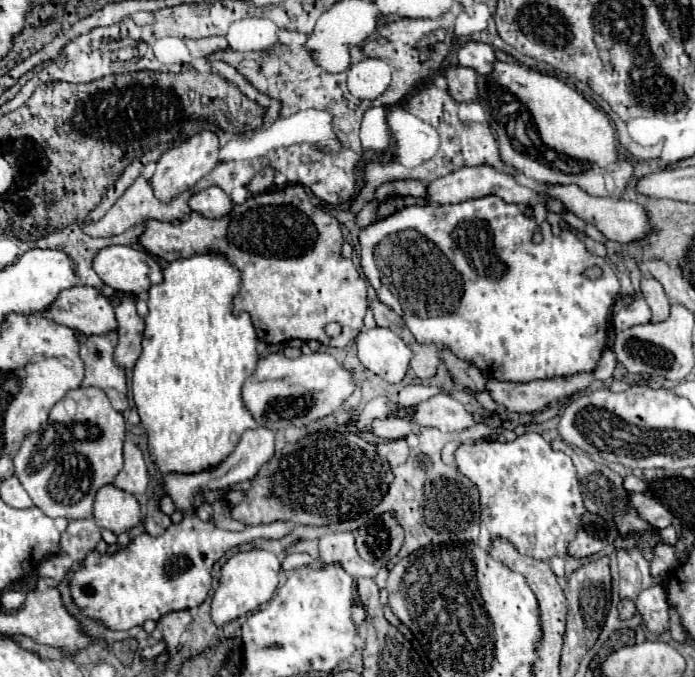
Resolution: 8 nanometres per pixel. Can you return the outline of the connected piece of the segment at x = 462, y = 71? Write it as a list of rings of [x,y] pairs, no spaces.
[[[447,68],[445,78],[449,84],[449,94],[457,102],[475,102],[477,100],[477,72],[471,68]]]

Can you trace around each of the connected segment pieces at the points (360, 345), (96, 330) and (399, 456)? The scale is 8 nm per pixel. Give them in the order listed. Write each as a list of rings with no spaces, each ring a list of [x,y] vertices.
[[[389,328],[363,330],[357,336],[357,350],[361,364],[381,376],[385,382],[397,384],[409,370],[411,350]]]
[[[73,286],[63,290],[43,316],[65,324],[83,334],[107,334],[117,328],[115,300],[103,296],[91,286]]]
[[[391,440],[391,442],[383,442],[383,444],[377,444],[377,452],[389,460],[391,466],[399,466],[407,460],[409,456],[409,448],[407,448],[407,442],[405,440]]]

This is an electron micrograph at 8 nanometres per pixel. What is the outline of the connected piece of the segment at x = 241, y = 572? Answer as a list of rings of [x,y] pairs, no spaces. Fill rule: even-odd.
[[[247,550],[231,556],[227,564],[221,568],[219,588],[215,590],[211,602],[211,620],[215,622],[215,626],[221,628],[241,616],[247,616],[249,612],[255,612],[259,606],[267,604],[273,598],[273,592],[277,590],[279,570],[281,570],[279,556],[265,550]]]

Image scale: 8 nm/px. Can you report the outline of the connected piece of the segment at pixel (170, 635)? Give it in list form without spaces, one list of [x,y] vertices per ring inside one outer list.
[[[171,612],[171,614],[165,614],[157,622],[157,628],[161,630],[163,640],[167,644],[167,648],[165,648],[167,654],[171,654],[173,650],[179,648],[179,638],[191,624],[191,618],[187,618],[187,616],[189,616],[187,612]]]

